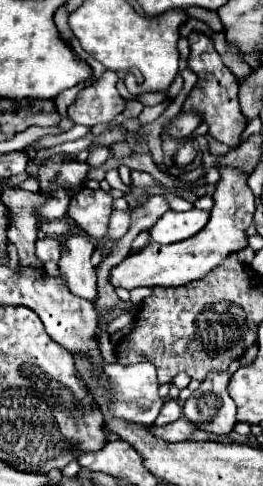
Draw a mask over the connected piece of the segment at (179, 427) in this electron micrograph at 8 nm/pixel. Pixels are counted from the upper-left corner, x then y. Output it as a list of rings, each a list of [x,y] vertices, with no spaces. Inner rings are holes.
[[[179,418],[177,422],[165,426],[165,428],[159,428],[159,426],[151,426],[149,432],[153,436],[157,436],[159,440],[165,440],[165,442],[183,442],[189,438],[189,434],[195,430],[193,424],[189,424],[185,418]]]

